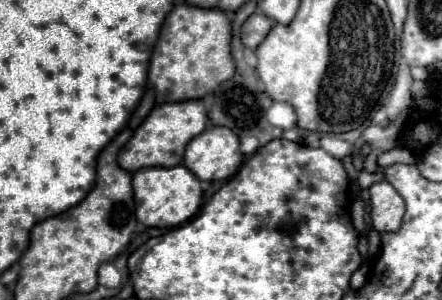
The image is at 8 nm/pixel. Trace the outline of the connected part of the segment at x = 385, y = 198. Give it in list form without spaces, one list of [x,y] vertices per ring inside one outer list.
[[[375,182],[369,188],[371,194],[371,224],[377,232],[395,232],[401,226],[405,214],[405,202],[399,192],[387,182]]]

